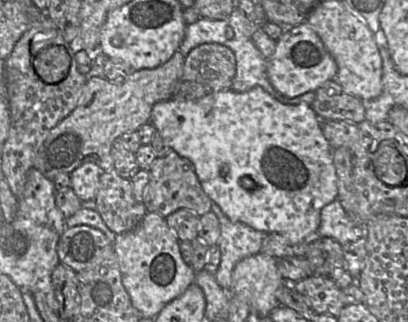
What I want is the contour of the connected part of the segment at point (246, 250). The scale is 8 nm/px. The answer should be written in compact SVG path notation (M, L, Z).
M213 201L211 211L217 216L220 224L217 245L221 259L214 276L221 288L228 291L236 264L246 257L259 253L267 233L240 222L232 222Z

